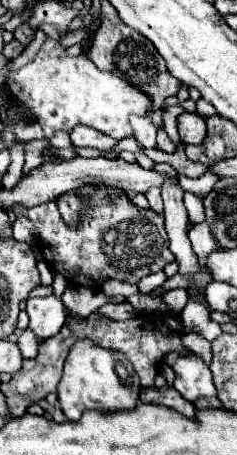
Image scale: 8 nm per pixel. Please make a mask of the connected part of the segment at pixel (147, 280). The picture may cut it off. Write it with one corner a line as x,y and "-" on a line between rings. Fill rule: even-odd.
159,272
159,274
151,274
151,276
141,278
141,280
139,280
139,284
137,284
137,288
139,288
139,292
149,294
149,292
153,292
155,288
159,288
163,282
165,282
165,274
163,274
163,272

